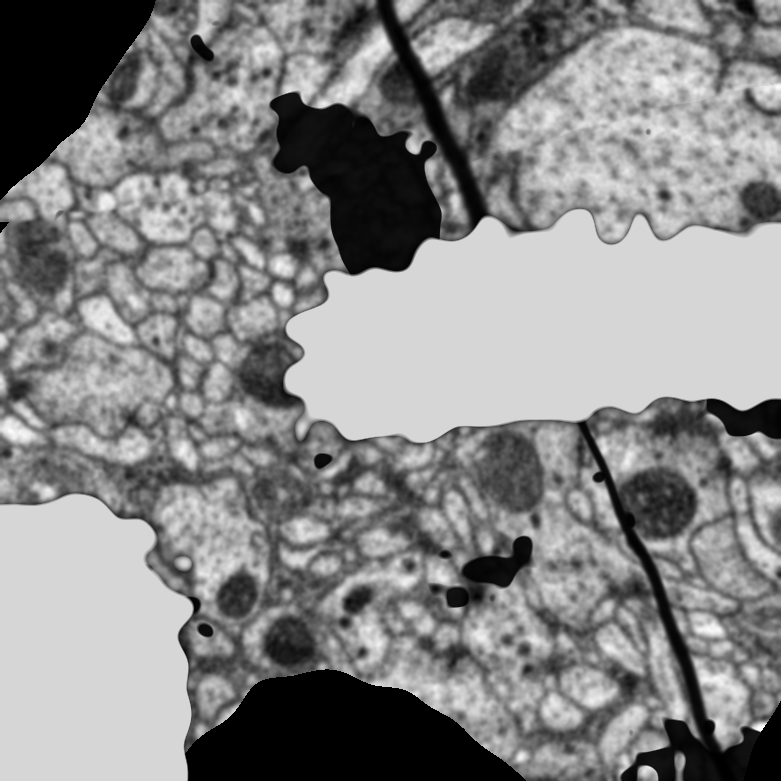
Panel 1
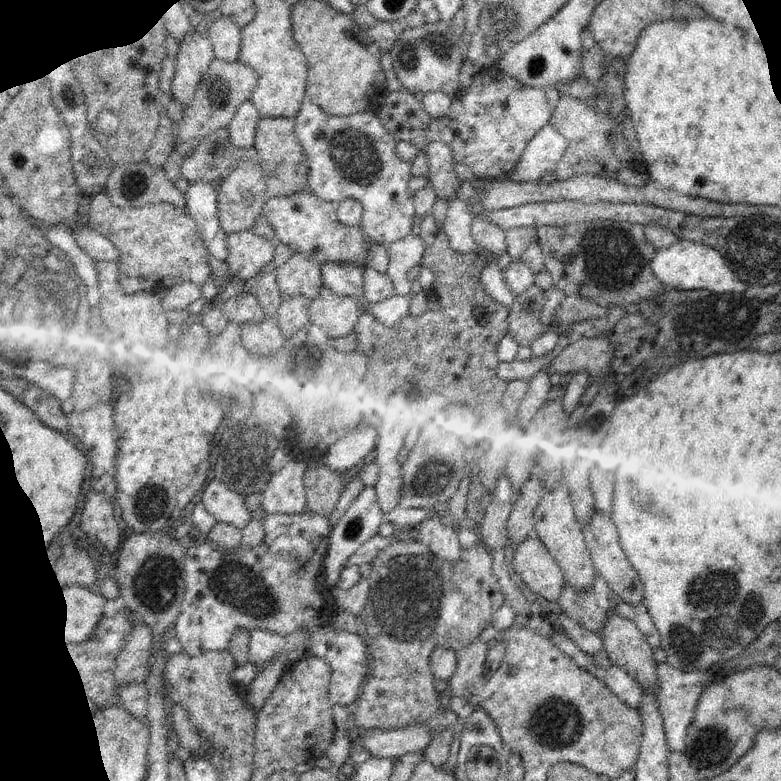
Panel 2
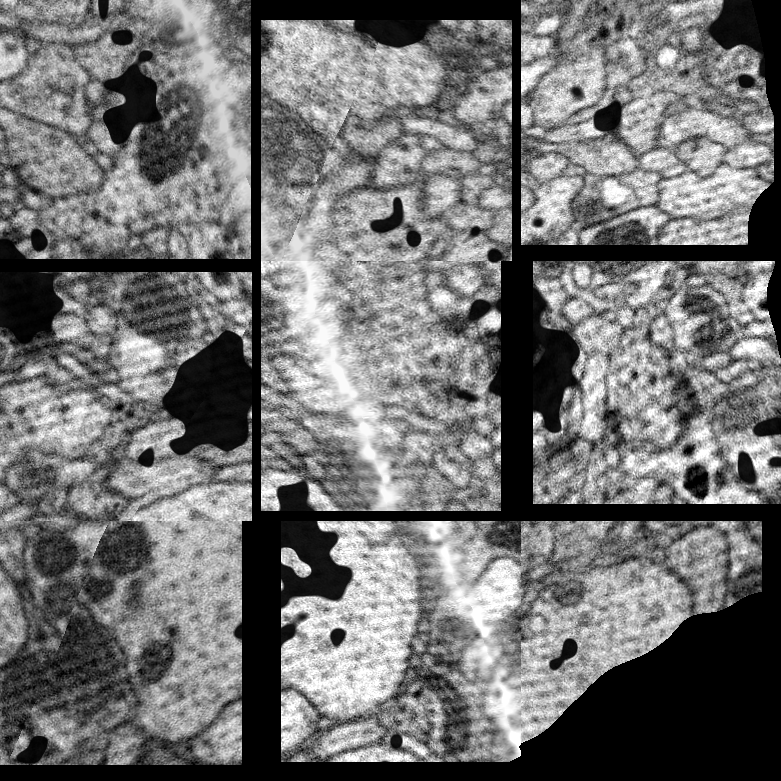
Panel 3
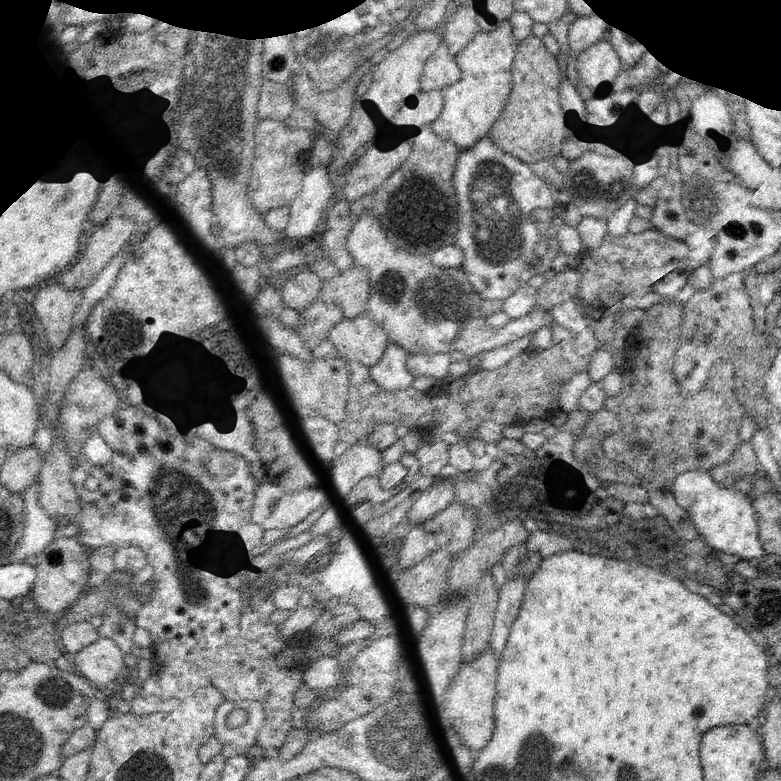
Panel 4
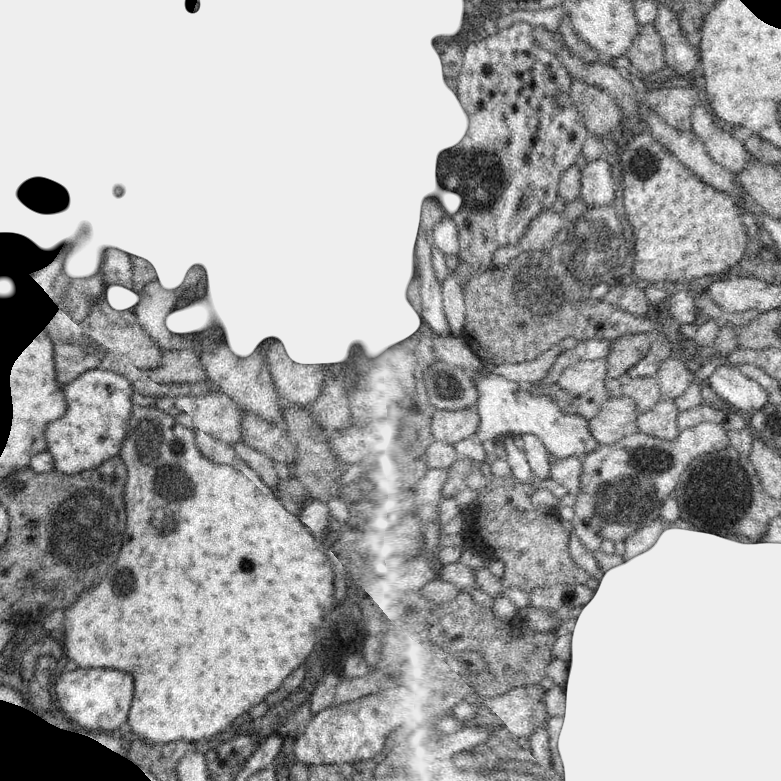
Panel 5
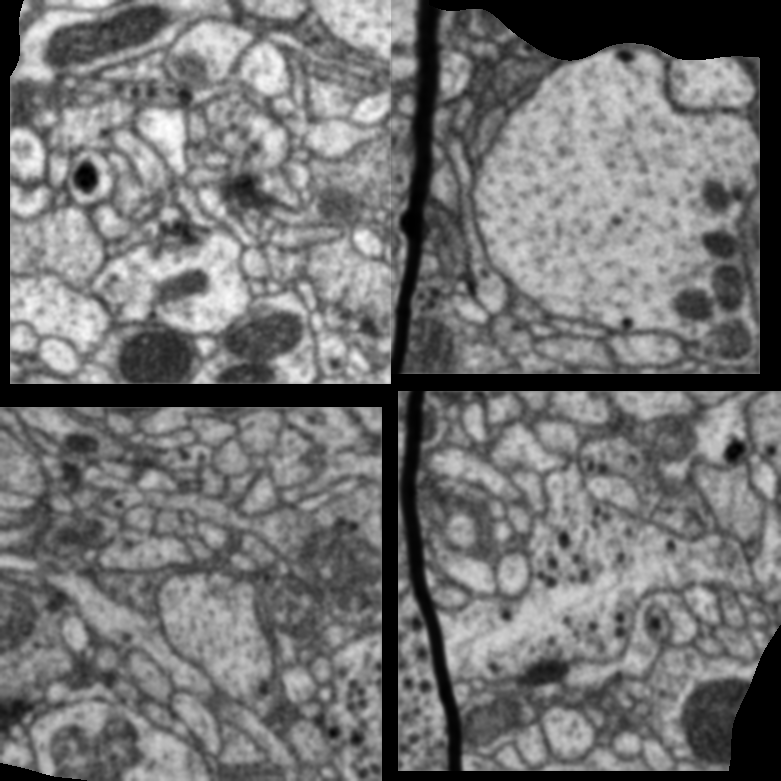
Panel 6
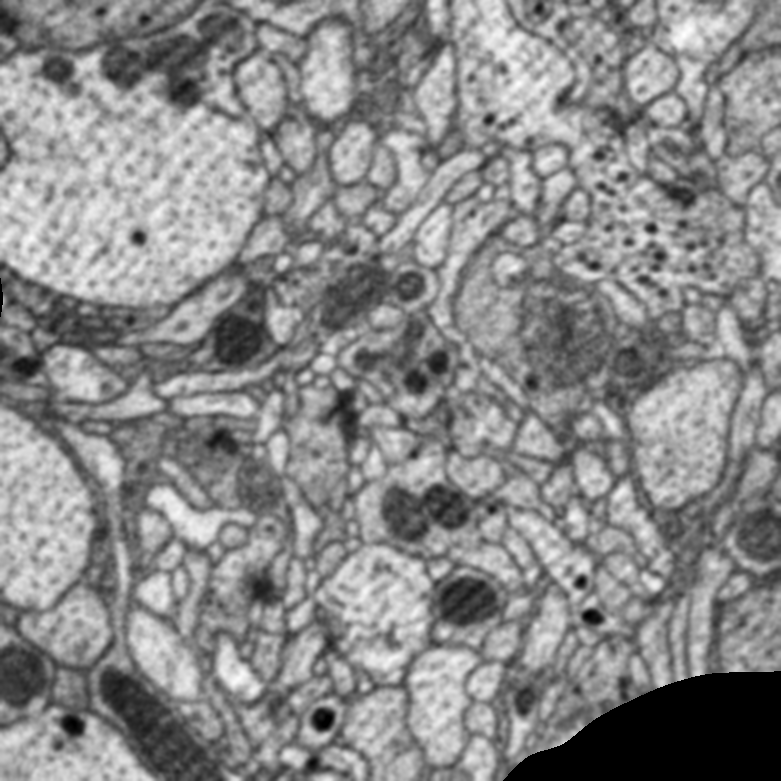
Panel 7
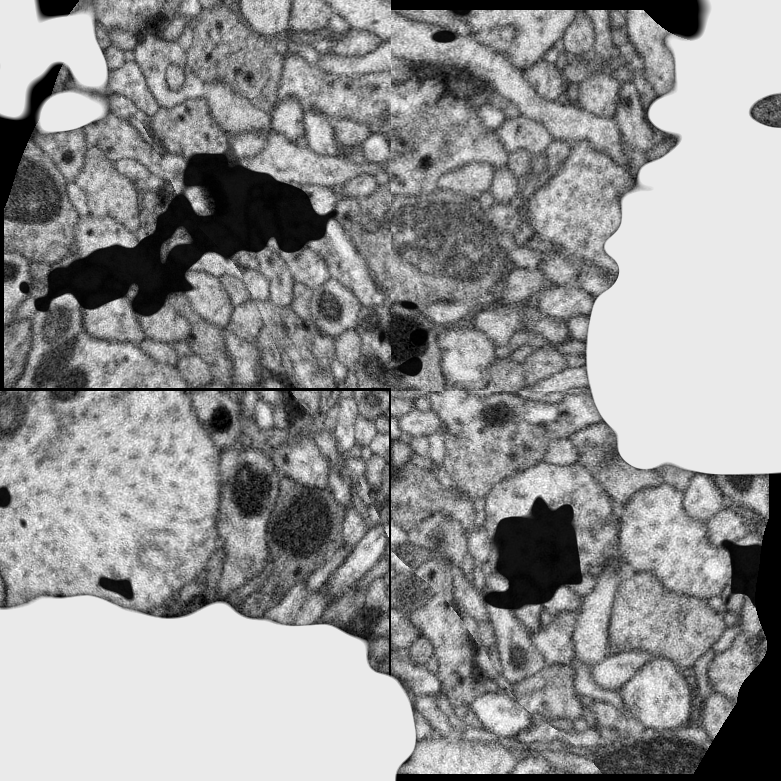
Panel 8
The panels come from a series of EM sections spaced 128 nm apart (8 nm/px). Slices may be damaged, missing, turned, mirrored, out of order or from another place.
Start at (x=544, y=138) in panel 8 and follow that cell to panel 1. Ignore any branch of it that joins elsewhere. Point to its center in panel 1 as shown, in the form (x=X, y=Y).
(x=304, y=531)

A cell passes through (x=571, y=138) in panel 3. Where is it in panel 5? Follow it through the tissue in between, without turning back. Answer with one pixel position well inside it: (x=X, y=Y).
(x=740, y=391)

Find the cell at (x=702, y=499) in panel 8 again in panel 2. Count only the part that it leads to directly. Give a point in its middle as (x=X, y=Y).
(x=241, y=128)

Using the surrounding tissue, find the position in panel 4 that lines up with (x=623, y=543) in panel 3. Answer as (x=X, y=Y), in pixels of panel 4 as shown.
(x=778, y=287)

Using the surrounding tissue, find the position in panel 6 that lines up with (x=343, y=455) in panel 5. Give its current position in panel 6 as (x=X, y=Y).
(x=468, y=349)

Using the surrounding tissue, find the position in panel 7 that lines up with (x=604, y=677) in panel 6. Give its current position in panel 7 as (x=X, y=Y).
(x=596, y=54)

